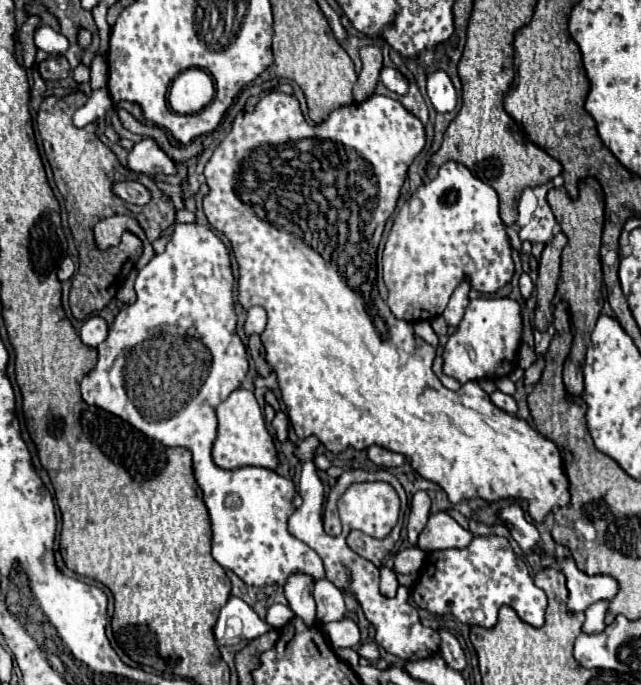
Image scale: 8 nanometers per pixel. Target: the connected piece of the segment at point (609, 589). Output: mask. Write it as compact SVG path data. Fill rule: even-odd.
M557 558L557 564L567 578L567 588L569 588L567 608L571 612L581 612L597 600L611 600L619 590L619 584L615 582L615 578L589 576L575 566L573 558Z

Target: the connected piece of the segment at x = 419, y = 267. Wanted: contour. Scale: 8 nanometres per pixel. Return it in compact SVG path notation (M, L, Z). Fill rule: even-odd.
M447 162L439 168L437 178L427 186L421 186L411 194L409 202L395 216L389 240L383 250L383 280L389 290L387 304L395 318L405 322L431 320L443 314L453 290L467 280L473 290L481 294L493 294L511 282L515 264L511 258L511 242L505 232L505 224L499 218L497 192L475 178L463 164Z

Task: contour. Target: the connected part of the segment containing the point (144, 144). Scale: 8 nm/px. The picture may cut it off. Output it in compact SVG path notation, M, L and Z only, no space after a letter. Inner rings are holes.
M143 138L137 142L127 156L127 168L133 172L141 172L147 176L153 174L175 174L177 166L173 160L167 158L167 154L153 142L151 138Z

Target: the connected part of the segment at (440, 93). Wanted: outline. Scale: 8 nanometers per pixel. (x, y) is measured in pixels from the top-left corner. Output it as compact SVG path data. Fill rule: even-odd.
M433 70L427 74L427 96L431 98L437 112L453 112L457 104L457 94L451 78L443 70Z

